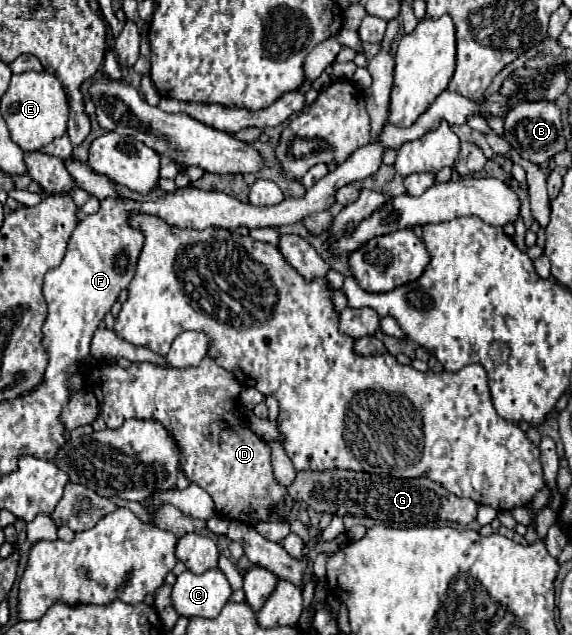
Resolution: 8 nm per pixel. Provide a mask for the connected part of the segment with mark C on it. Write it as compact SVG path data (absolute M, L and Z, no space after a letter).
M220 568L206 570L204 574L184 570L174 584L172 606L186 618L216 618L230 594L232 588Z

